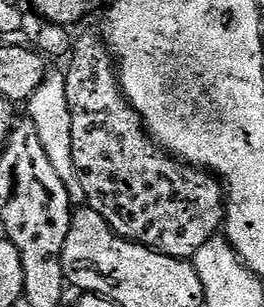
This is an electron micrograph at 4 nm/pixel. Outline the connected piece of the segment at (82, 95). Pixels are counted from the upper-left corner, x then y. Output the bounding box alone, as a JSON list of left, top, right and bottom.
[65,36,225,261]

